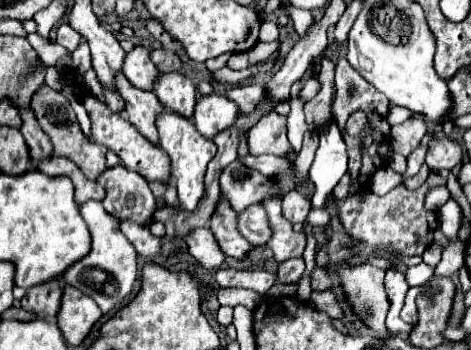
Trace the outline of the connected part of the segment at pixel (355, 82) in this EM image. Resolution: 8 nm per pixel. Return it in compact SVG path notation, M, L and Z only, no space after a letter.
M339 59L335 67L335 85L337 85L337 95L333 103L333 115L339 123L339 129L343 129L345 121L349 115L357 109L365 111L371 121L371 113L379 113L383 119L387 117L389 111L389 101L383 97L371 83L367 83L361 75L351 69L351 65L345 59Z

